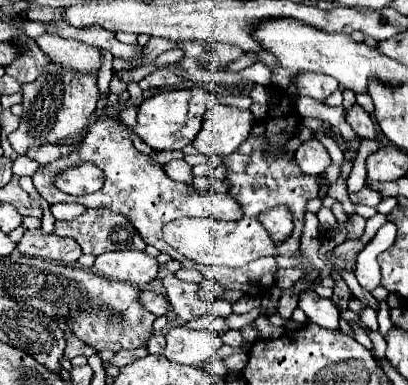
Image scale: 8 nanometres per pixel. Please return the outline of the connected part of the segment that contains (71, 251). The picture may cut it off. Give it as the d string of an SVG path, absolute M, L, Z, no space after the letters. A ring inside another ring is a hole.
M41 228L25 230L23 238L17 244L19 252L33 258L57 260L61 264L75 264L81 256L81 248L71 238L61 238L55 234L45 234Z

